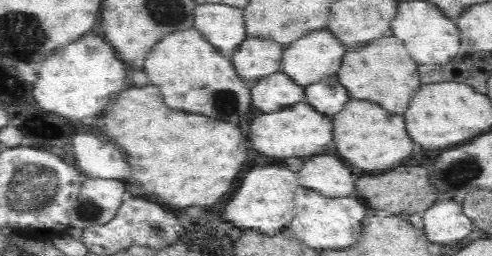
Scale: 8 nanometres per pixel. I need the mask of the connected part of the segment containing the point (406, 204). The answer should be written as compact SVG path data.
M401 166L395 170L383 172L379 176L363 176L357 180L357 192L359 192L359 198L363 198L371 206L371 209L377 210L377 213L389 215L427 211L427 208L433 202L437 202L437 198L439 198L439 192L431 184L429 172L425 168L417 168L417 166L415 168Z

